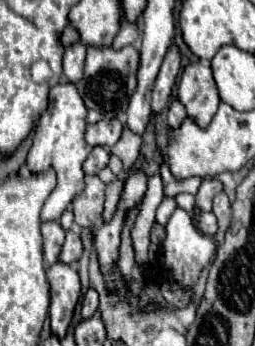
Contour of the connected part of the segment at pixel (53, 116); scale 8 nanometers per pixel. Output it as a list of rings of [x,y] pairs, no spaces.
[[[63,80],[49,90],[49,108],[41,114],[35,128],[33,146],[27,154],[27,166],[31,172],[43,172],[45,168],[53,166],[57,172],[57,186],[49,194],[43,210],[41,220],[59,220],[63,210],[73,202],[73,198],[83,190],[83,170],[81,164],[89,156],[89,146],[85,142],[85,126],[87,126],[87,108],[77,94],[73,82]]]

